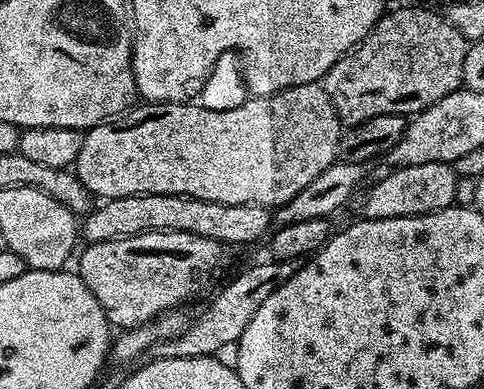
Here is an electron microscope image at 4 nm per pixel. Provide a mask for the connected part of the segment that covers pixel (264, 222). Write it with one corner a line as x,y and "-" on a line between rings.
130,195
108,199
100,202
81,219
81,235
87,243
100,243
150,231
180,231
230,245
255,243
271,230
271,211
261,205
221,205
217,201
201,201
188,195

